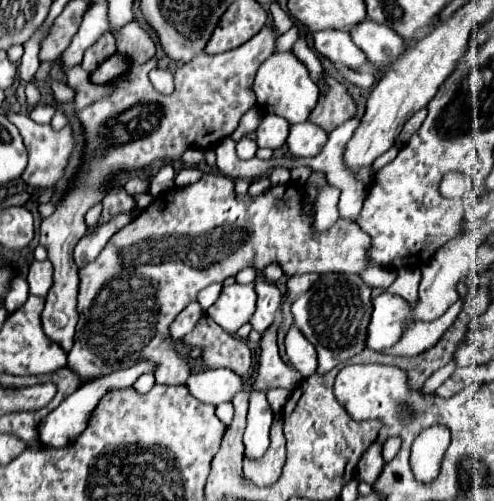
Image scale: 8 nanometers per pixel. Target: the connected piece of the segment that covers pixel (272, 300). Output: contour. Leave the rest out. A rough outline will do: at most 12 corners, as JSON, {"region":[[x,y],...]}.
{"region":[[262,277],[256,279],[256,311],[250,325],[264,333],[280,309],[282,293]]}

